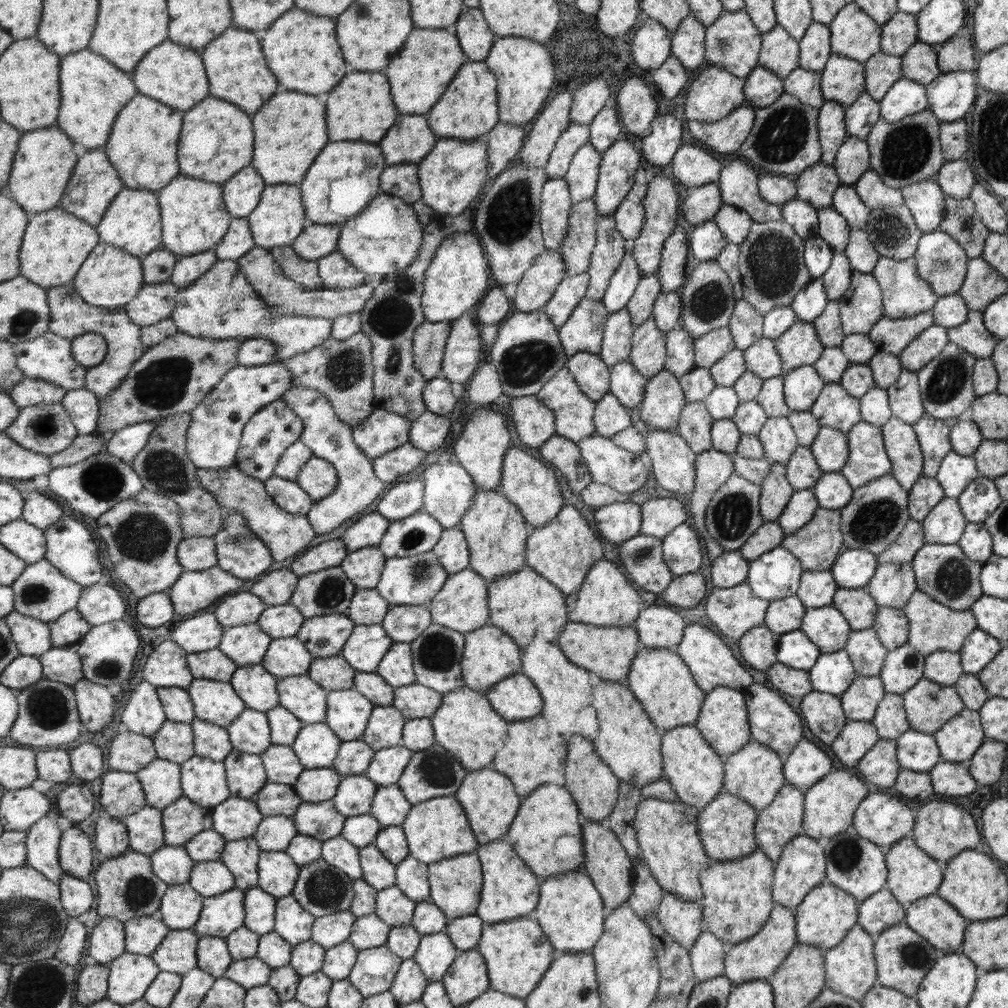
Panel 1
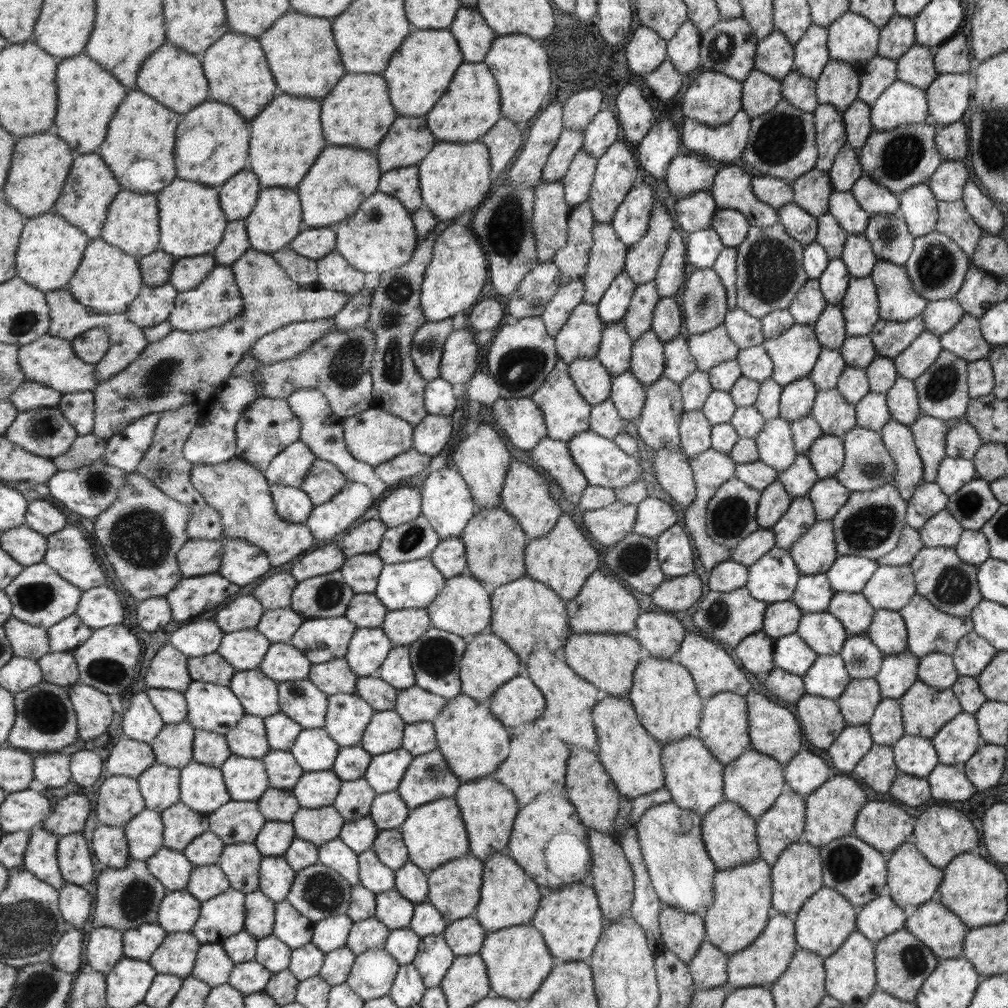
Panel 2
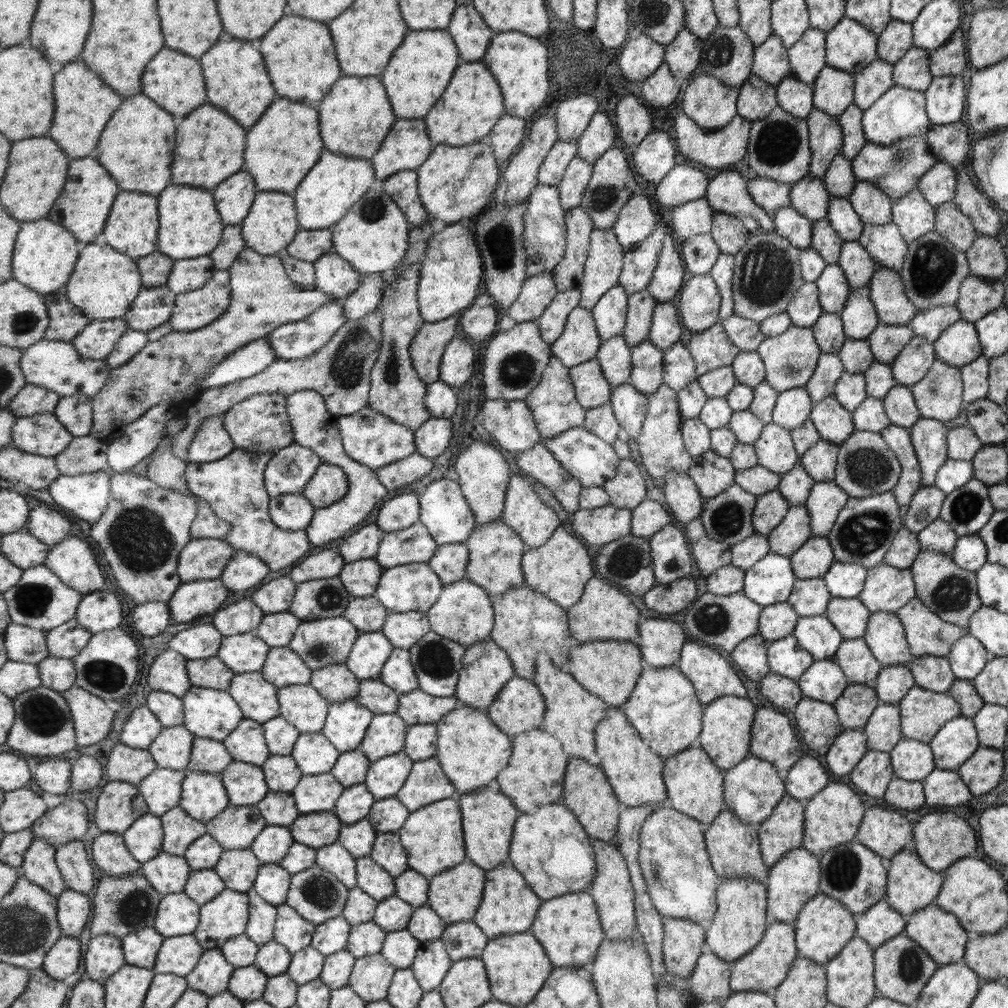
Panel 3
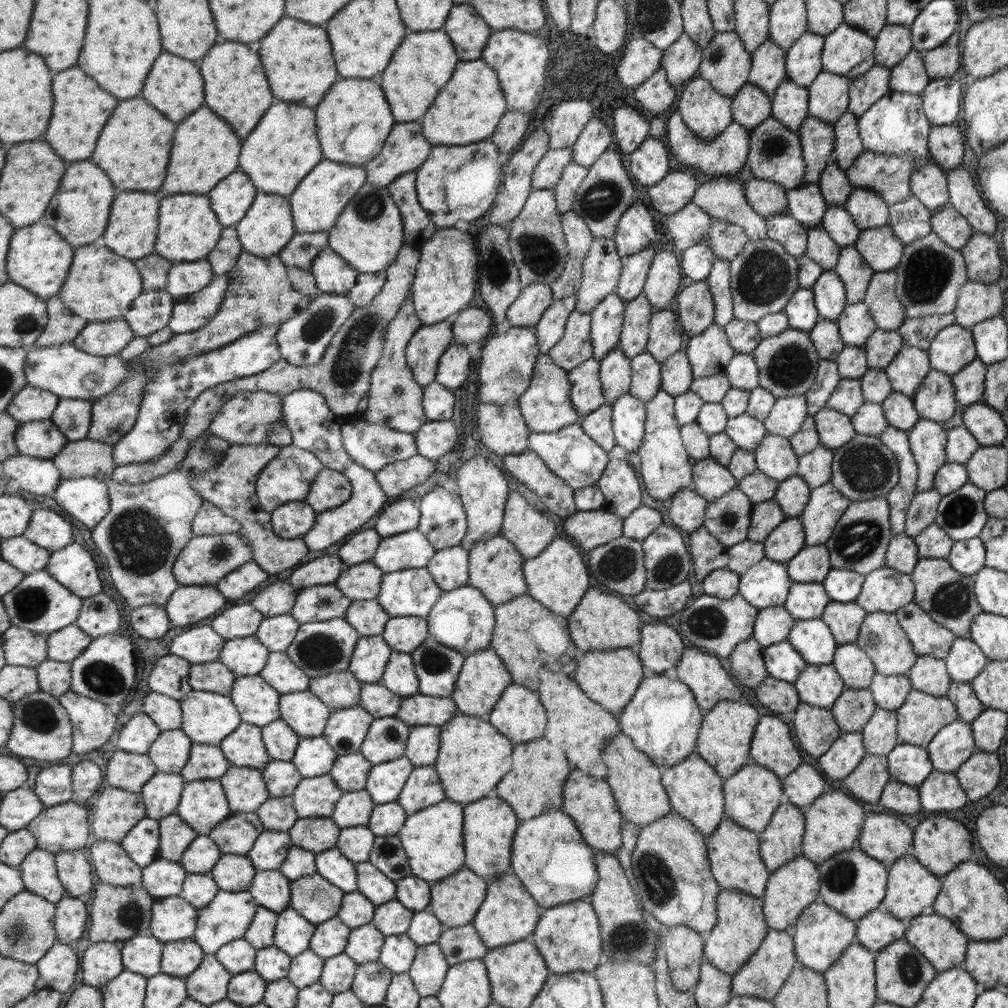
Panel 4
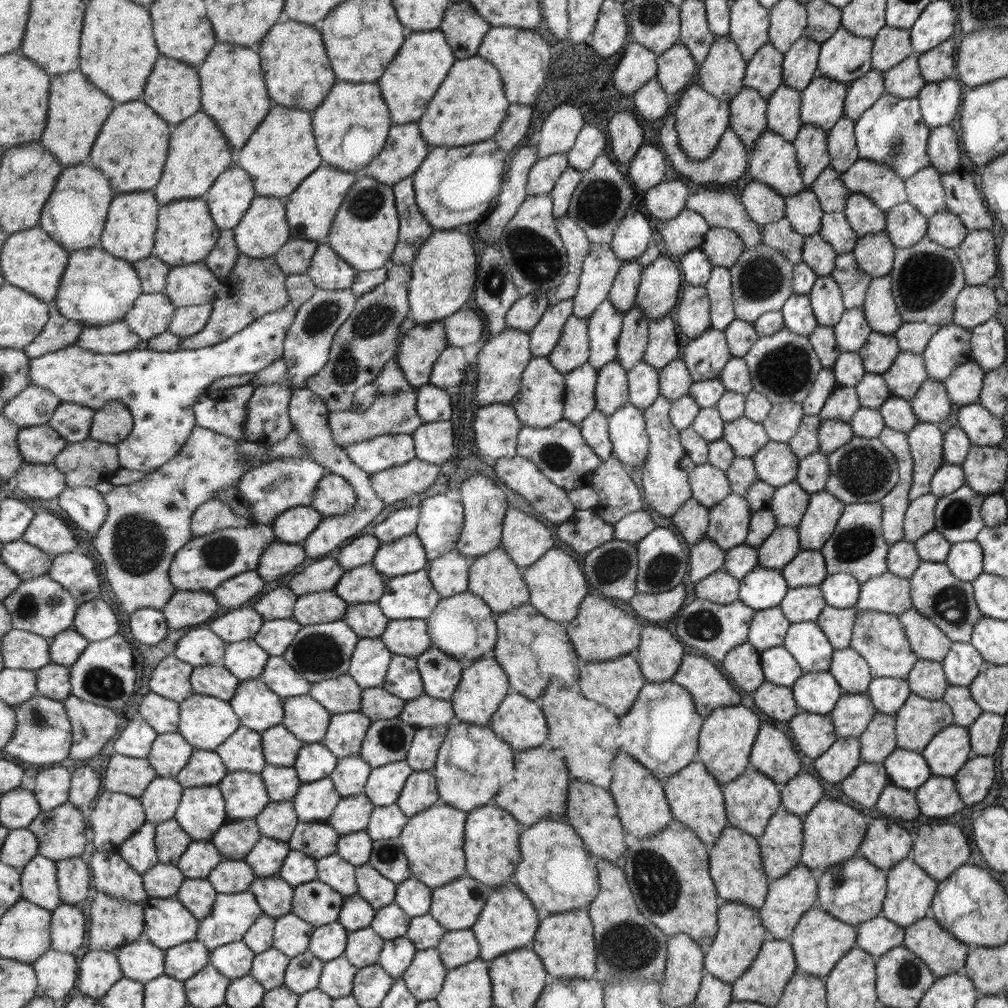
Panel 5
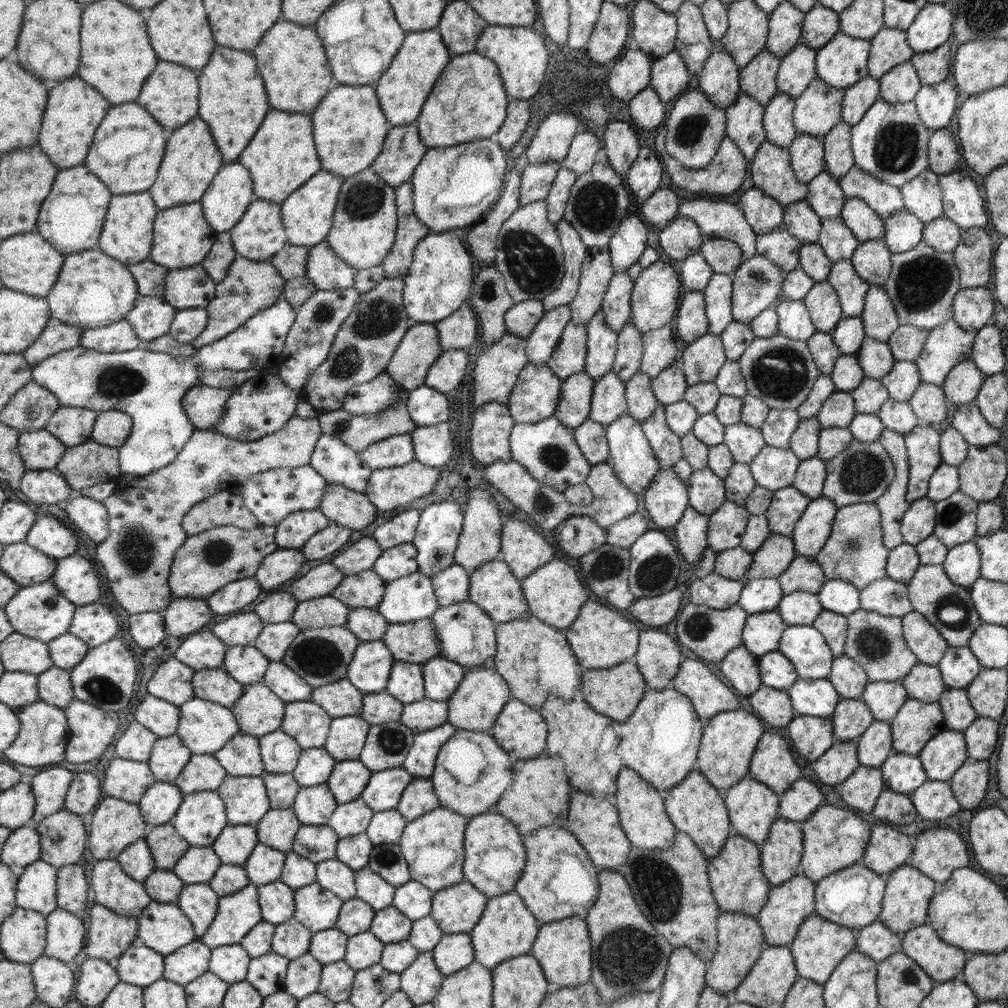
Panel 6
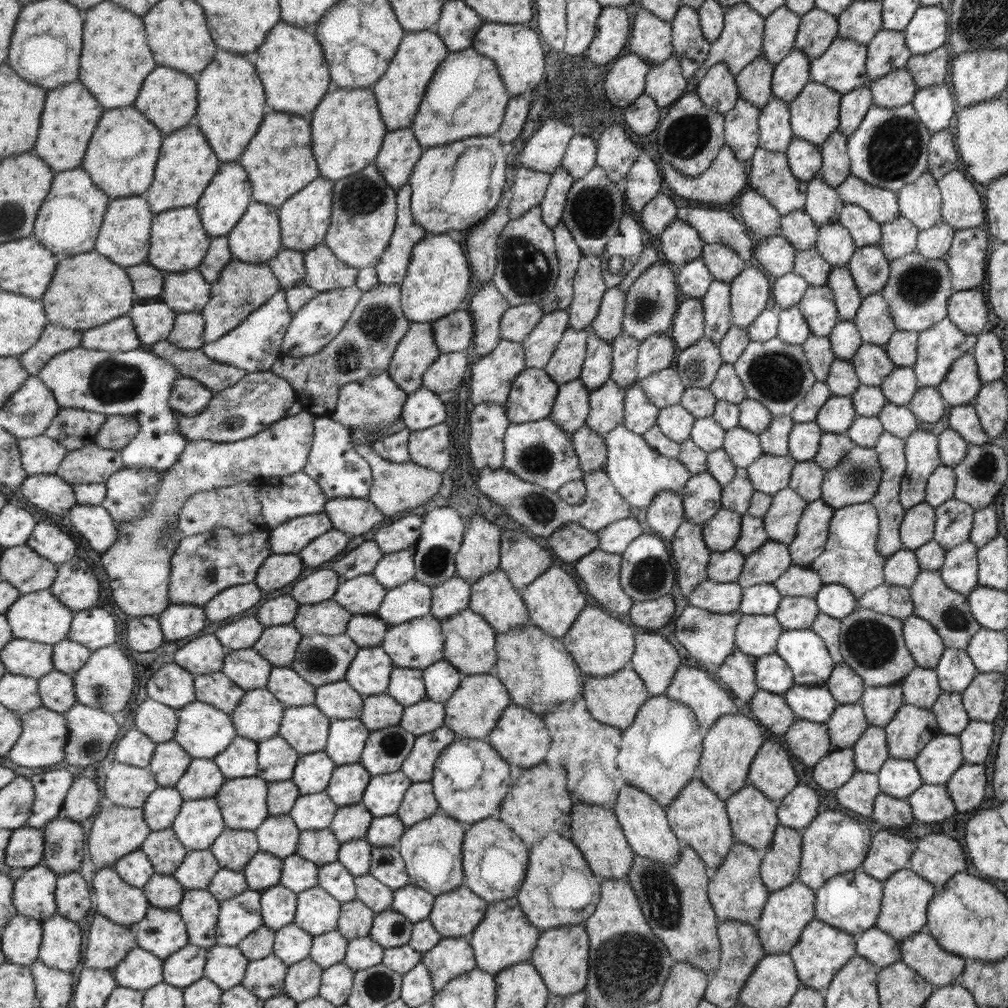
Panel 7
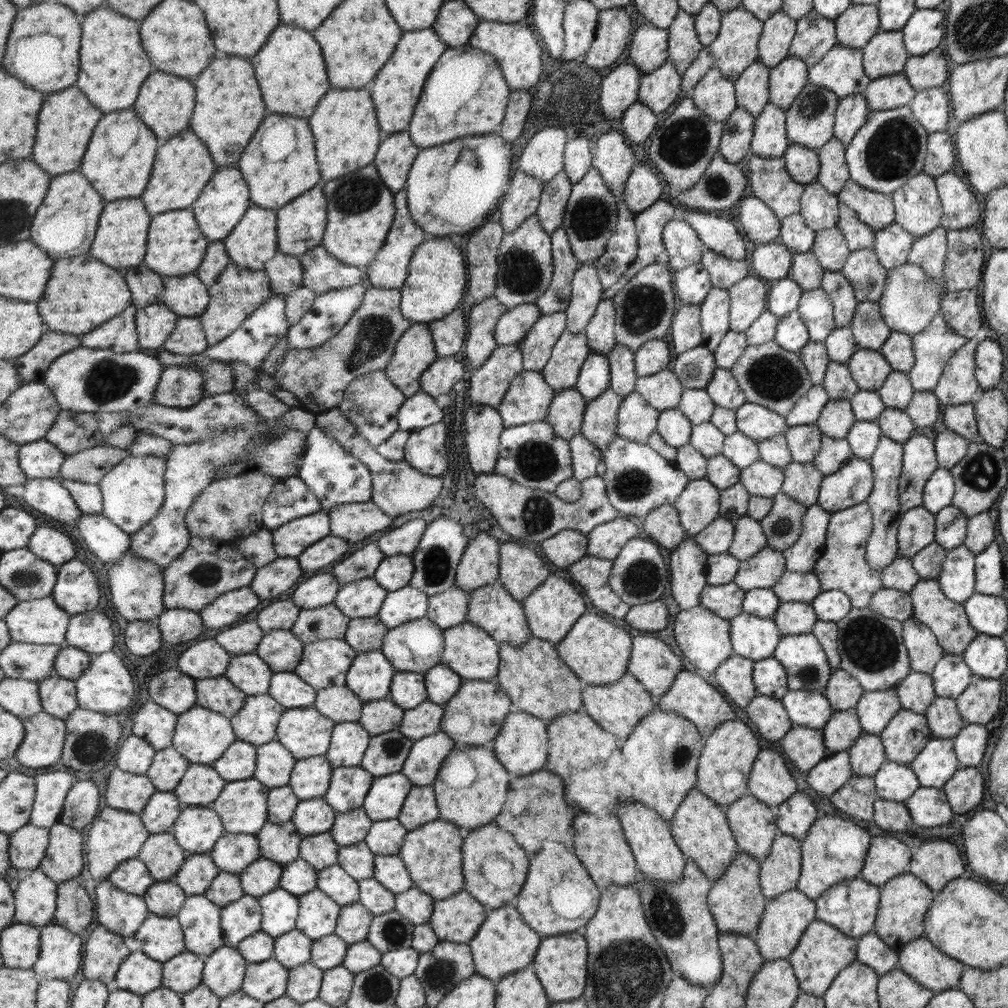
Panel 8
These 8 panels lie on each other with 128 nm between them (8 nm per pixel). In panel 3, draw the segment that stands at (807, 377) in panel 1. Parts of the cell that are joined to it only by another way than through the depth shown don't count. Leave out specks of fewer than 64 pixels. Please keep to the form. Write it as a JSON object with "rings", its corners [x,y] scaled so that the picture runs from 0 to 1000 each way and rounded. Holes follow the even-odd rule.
{"rings":[[[797,384],[785,385],[772,390],[766,410],[765,419],[786,428],[802,416],[807,400]]]}

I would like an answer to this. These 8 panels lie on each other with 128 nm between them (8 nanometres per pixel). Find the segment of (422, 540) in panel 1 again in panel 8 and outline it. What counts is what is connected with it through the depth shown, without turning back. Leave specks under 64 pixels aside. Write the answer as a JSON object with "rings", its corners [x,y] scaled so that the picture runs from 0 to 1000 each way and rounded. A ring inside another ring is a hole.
{"rings":[[[391,551],[378,558],[371,573],[382,585],[392,586],[407,580],[412,567],[409,552]]]}

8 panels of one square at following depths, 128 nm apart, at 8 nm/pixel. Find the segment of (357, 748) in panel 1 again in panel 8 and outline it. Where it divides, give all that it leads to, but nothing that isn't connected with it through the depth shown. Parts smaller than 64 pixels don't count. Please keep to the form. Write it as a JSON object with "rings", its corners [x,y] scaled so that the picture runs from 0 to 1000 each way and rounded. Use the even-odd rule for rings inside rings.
{"rings":[[[358,760],[335,761],[331,762],[329,770],[329,778],[321,793],[336,807],[346,806],[359,802],[365,791],[366,785],[369,783],[373,770]]]}

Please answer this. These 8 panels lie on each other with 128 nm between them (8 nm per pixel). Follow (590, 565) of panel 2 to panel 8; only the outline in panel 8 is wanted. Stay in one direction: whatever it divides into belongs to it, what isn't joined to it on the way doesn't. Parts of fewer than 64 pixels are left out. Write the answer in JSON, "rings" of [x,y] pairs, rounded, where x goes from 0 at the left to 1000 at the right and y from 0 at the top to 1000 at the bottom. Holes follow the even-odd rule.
{"rings":[[[545,570],[544,575],[533,583],[532,587],[524,591],[519,598],[528,631],[544,635],[551,640],[563,631],[568,621],[571,621],[572,616],[582,607],[580,593],[570,585],[570,581],[564,579],[561,573],[551,570]]]}

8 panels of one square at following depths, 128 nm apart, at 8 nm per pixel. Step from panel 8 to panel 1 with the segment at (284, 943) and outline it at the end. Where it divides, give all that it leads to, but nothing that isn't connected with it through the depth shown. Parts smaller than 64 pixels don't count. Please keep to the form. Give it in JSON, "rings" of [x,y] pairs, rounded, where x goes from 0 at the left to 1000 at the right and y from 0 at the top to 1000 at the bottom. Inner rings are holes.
{"rings":[[[290,887],[275,892],[274,924],[291,939],[310,932],[313,914]]]}

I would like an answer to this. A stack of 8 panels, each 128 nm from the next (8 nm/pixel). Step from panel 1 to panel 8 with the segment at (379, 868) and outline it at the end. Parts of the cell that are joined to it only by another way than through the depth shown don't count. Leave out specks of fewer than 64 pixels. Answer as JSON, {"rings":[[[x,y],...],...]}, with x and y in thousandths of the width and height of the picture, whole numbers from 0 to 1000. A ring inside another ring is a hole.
{"rings":[[[372,870],[363,871],[357,874],[357,896],[376,909],[393,903],[393,887]]]}

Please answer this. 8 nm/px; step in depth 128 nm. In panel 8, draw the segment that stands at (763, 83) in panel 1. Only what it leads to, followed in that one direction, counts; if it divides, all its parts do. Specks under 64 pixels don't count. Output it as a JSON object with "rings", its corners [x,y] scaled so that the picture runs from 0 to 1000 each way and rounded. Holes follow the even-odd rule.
{"rings":[[[731,105],[718,120],[711,153],[723,161],[732,161],[743,151],[743,139],[747,131],[748,117],[741,109]]]}

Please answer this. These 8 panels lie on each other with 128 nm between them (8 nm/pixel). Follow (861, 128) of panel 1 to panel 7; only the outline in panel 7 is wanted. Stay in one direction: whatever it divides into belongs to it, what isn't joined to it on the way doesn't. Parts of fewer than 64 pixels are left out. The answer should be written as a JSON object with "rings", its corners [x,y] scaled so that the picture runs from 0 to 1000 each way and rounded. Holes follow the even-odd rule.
{"rings":[[[827,129],[813,144],[814,165],[812,173],[824,187],[832,185],[843,173],[843,161],[839,153],[839,136]]]}

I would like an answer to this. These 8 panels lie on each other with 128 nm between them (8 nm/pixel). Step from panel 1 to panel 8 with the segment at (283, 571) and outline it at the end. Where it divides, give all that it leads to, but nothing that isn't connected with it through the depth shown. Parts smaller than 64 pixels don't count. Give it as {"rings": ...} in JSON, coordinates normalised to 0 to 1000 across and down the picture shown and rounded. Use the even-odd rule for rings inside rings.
{"rings":[[[286,593],[259,604],[253,616],[263,629],[271,625],[290,625],[298,612],[298,605],[292,595]]]}

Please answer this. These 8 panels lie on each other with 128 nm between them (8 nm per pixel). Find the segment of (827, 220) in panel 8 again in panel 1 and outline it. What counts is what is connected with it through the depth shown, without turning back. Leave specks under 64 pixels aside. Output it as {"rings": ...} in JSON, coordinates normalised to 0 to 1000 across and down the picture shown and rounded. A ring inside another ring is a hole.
{"rings":[[[839,135],[824,163],[833,183],[846,184],[858,170],[862,169],[861,158],[862,149],[858,140]]]}

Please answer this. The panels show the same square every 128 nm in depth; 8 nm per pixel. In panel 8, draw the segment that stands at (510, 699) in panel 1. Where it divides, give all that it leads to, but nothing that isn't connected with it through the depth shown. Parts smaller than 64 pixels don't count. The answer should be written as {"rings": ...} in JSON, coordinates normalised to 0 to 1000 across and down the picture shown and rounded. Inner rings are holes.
{"rings":[[[510,703],[504,708],[500,722],[496,724],[487,739],[492,751],[496,753],[501,763],[509,768],[519,770],[519,768],[527,768],[527,766],[533,766],[543,760],[546,743],[543,717],[529,708],[514,703]]]}

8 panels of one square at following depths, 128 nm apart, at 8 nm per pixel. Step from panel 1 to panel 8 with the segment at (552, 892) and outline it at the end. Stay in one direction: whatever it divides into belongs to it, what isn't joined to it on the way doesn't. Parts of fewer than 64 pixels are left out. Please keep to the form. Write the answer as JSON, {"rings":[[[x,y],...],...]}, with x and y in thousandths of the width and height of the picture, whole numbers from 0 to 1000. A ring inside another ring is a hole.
{"rings":[[[577,923],[539,930],[532,950],[524,961],[533,966],[544,989],[550,995],[576,991],[583,978],[583,932]]]}

